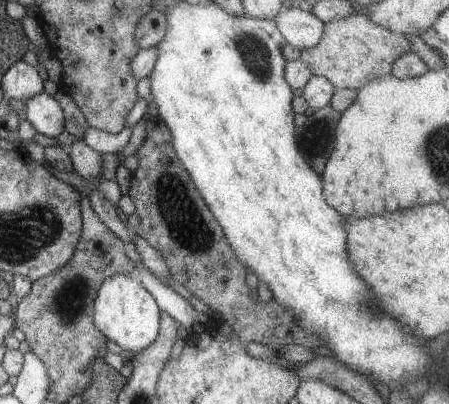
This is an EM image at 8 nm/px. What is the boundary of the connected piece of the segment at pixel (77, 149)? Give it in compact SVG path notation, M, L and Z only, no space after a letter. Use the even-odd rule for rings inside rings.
M75 140L67 147L67 152L73 171L85 181L97 181L100 178L103 172L100 155L83 140Z

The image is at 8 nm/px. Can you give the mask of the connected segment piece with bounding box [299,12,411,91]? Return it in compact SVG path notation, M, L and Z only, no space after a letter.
M351 13L345 18L336 18L324 23L319 42L300 51L299 60L307 65L312 75L324 76L335 89L353 89L369 79L389 75L392 62L403 53L411 51L405 35L391 32L372 23L367 17Z

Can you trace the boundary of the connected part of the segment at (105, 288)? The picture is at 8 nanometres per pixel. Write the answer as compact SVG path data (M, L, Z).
M111 274L101 282L93 298L93 321L100 334L121 350L135 354L149 346L157 337L160 326L160 309L151 294L127 274Z

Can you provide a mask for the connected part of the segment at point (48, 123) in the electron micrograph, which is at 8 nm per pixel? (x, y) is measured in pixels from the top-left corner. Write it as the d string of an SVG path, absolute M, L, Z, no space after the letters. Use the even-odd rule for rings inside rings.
M45 92L35 94L23 102L25 120L29 122L35 133L45 137L56 138L64 130L64 118L61 106Z

